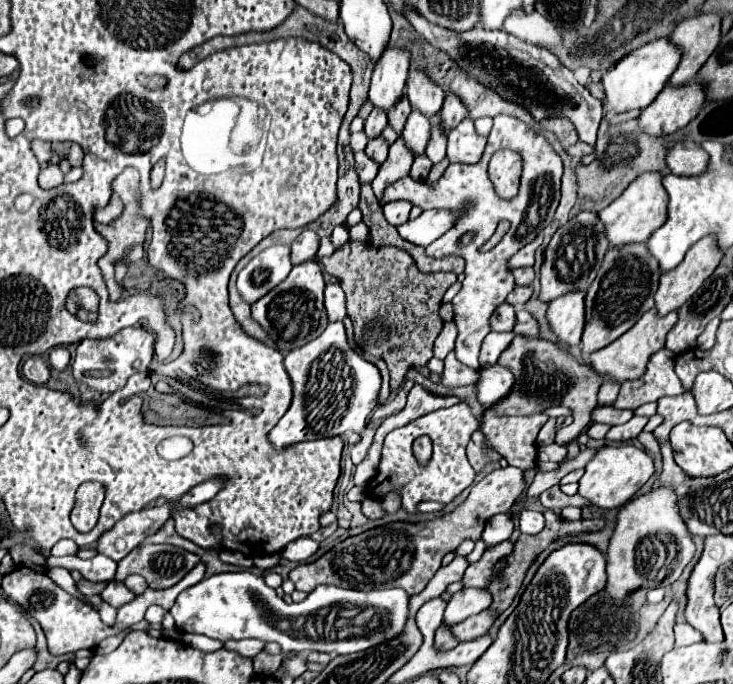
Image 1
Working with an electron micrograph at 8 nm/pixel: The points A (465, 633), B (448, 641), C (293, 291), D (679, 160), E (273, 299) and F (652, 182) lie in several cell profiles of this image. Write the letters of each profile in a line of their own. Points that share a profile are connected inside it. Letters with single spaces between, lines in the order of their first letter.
A
B
C E
D
F

